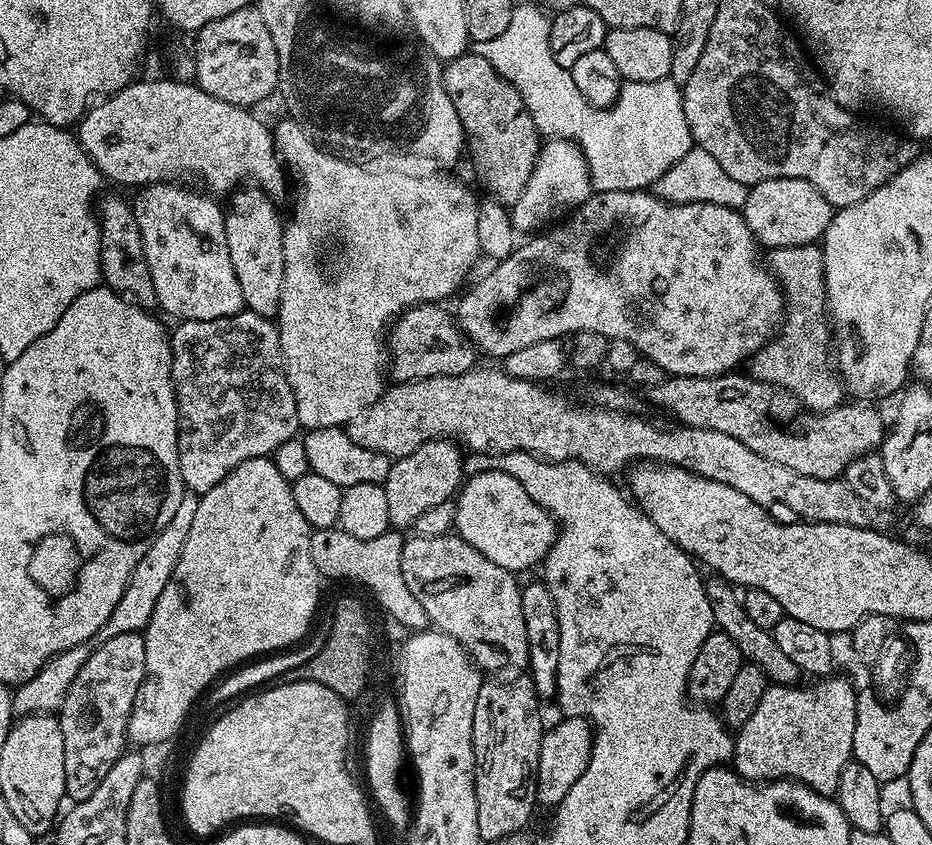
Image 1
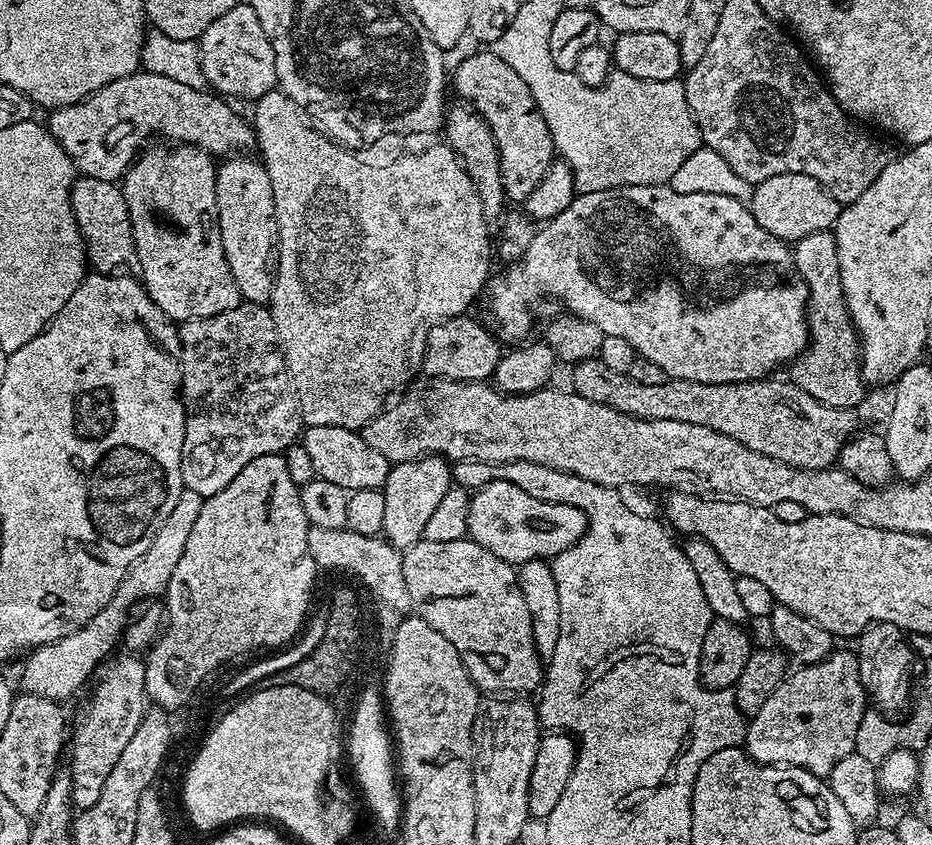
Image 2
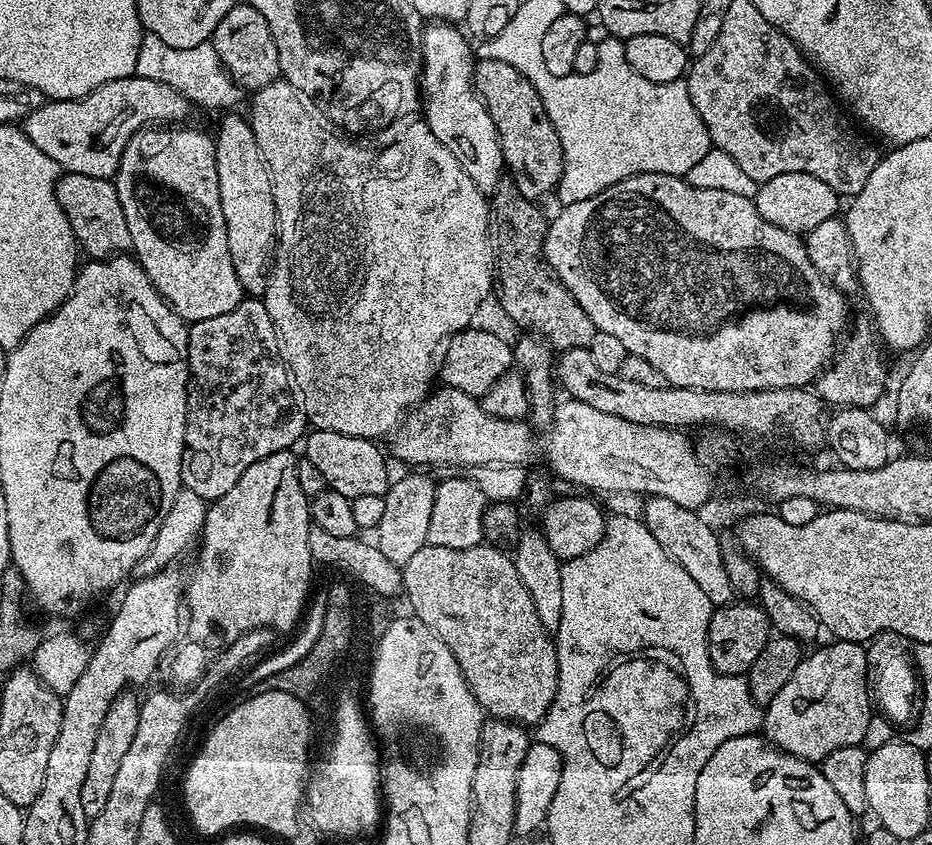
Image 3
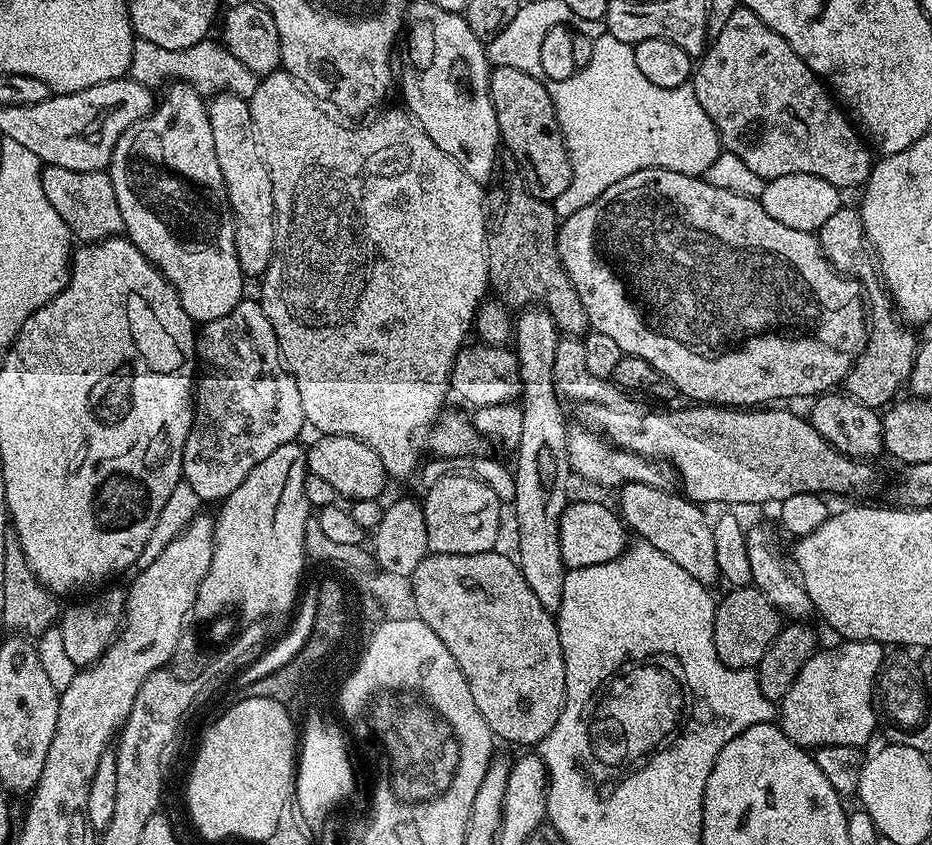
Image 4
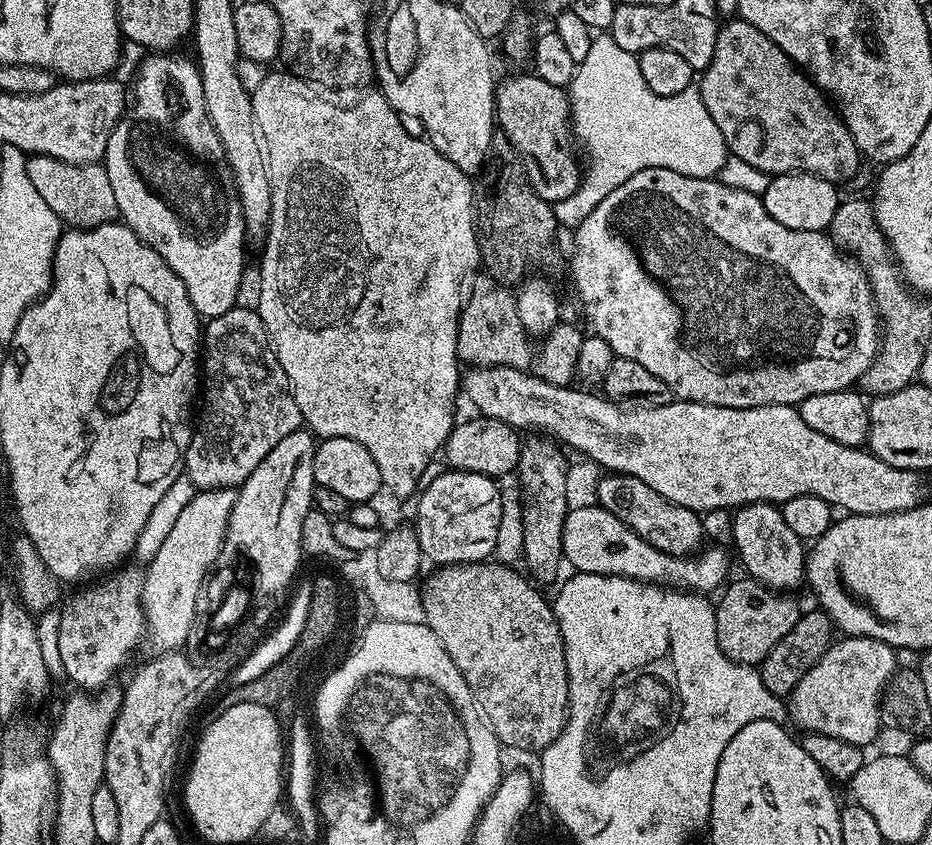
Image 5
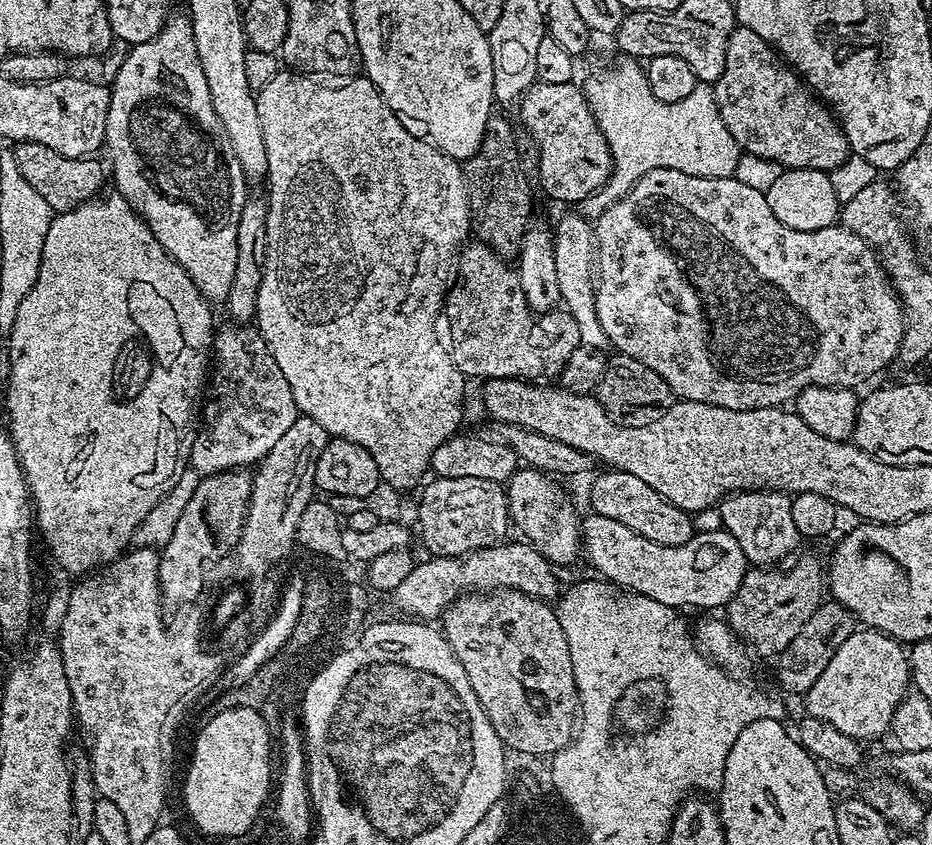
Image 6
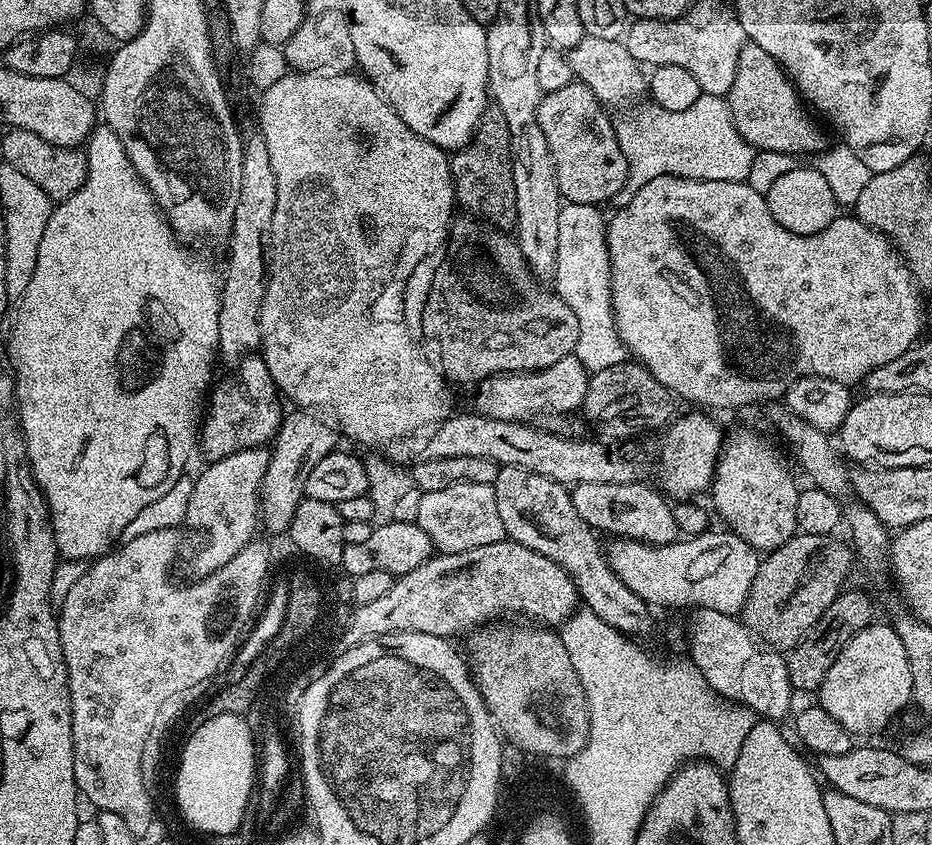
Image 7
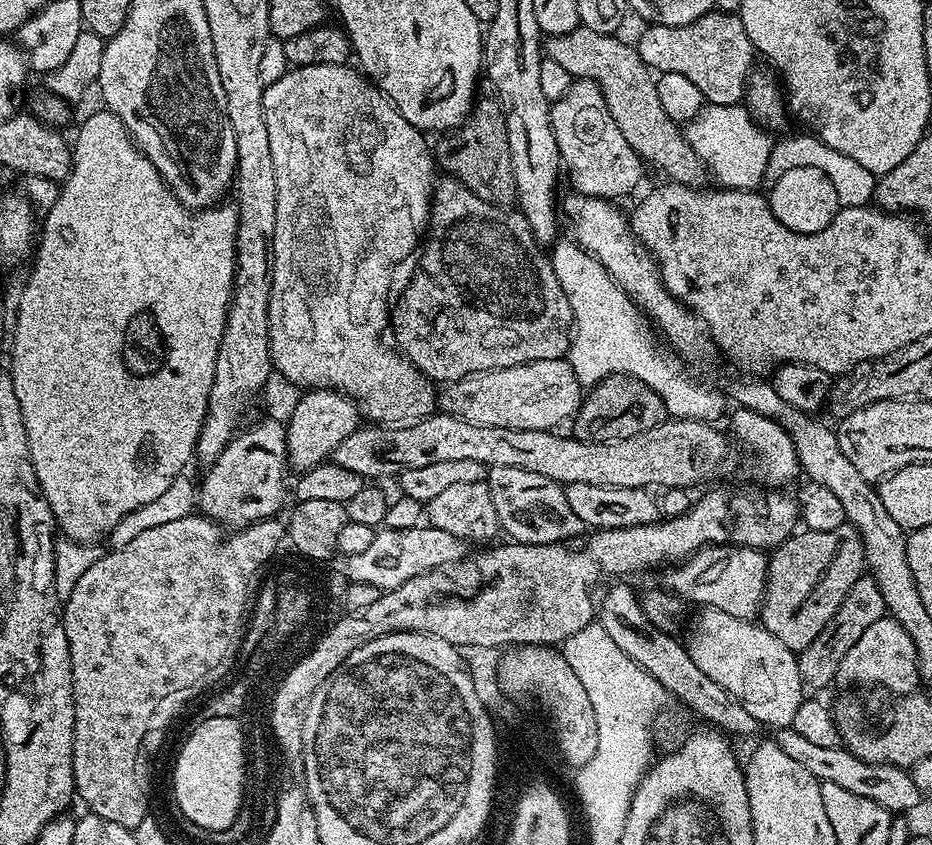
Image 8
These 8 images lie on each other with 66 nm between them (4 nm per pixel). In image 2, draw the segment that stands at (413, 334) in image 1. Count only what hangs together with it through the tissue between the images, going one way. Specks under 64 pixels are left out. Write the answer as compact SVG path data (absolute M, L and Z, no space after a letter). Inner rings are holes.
M465 314L453 320L441 320L438 326L427 329L428 341L424 344L425 377L458 382L484 382L492 377L502 355L501 341L470 317Z

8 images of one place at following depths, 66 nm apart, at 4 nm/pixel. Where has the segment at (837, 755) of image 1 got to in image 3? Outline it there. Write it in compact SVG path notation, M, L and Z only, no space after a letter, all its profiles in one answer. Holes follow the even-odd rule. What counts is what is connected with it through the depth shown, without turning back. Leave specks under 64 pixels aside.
M833 639L832 644L805 655L786 686L763 709L762 735L773 748L803 760L819 762L842 746L863 745L874 705L868 687L867 647L854 640Z

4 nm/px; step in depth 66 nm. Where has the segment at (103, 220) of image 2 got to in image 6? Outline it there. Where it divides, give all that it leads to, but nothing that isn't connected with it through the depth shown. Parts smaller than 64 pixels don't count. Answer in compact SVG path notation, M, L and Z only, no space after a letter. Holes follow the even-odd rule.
M38 142L16 144L14 151L22 178L26 178L26 182L30 182L30 186L34 186L34 190L38 190L42 198L46 198L53 213L69 212L71 208L76 208L88 200L95 200L101 195L100 187L104 184L104 174L106 178L106 168L96 158L66 158Z

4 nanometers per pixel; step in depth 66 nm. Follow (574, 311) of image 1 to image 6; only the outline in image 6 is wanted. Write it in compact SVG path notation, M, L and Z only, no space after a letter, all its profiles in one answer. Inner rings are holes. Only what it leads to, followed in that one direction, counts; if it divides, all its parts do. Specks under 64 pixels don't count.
M655 168L594 221L594 231L595 247L598 249L596 312L607 343L616 347L617 353L638 358L638 362L646 362L654 374L658 374L672 387L680 400L693 400L726 410L784 406L795 401L797 394L810 386L859 389L859 384L878 375L900 353L904 305L897 298L891 280L868 242L843 226L813 232L790 230L790 226L782 226L782 222L774 218L774 210L770 210L765 193L745 186L735 176L702 178L694 174L682 174L682 170Z

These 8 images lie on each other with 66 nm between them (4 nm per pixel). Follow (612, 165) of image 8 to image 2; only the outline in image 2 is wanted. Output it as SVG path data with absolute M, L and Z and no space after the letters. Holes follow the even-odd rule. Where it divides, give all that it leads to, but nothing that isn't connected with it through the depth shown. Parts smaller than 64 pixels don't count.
M491 50L472 52L456 69L451 69L450 84L456 87L465 105L471 106L490 126L500 155L502 186L509 201L523 202L534 194L538 182L557 155L550 130L530 94L530 86Z

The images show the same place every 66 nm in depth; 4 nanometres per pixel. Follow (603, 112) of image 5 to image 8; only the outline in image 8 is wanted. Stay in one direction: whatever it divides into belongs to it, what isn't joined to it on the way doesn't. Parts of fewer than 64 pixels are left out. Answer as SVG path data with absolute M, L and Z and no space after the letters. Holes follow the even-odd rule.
M708 104L686 125L686 135L694 154L705 169L720 179L726 188L757 189L765 174L766 162L772 153L773 139L753 120L747 107L740 104Z

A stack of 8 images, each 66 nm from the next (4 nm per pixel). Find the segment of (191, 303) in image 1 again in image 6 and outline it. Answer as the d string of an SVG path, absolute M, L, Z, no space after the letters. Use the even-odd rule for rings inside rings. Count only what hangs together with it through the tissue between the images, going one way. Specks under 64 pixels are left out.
M173 15L163 30L150 42L131 45L127 49L128 57L120 64L120 70L110 83L110 97L108 100L108 113L106 114L106 134L104 143L106 153L112 159L110 174L114 176L115 189L126 198L126 202L136 213L148 223L148 229L158 238L158 242L171 256L186 270L186 274L198 286L204 299L209 302L227 301L230 294L230 282L234 282L234 269L238 267L238 218L242 218L242 206L249 199L249 185L244 179L244 171L234 154L234 146L226 134L226 126L222 126L222 118L218 118L218 110L214 110L214 101L210 98L210 82L206 82L206 70L202 70L198 58L198 46L192 33L192 21L187 15Z

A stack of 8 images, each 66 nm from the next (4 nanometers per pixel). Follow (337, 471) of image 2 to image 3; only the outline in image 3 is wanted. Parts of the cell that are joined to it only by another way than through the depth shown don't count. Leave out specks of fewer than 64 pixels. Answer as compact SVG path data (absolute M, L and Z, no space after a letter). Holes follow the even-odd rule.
M312 430L307 433L303 441L302 456L303 459L314 462L314 467L322 474L327 487L333 488L348 500L362 498L362 494L383 497L388 493L390 475L388 476L389 461L386 456L384 461L380 446L375 440L358 438L350 434L338 434L334 430Z

